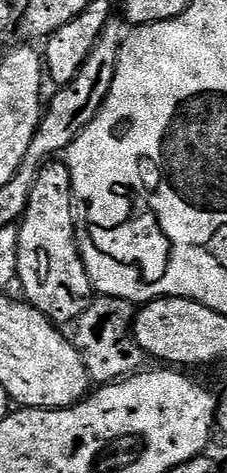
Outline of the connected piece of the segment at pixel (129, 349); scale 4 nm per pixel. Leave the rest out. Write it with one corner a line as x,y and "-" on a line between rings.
97,296
77,319
75,323
77,331
71,334
71,341
87,368
90,383
120,382
121,379
138,373
144,367
141,365
147,362
147,356
133,335
134,317
134,303
119,300
115,296

